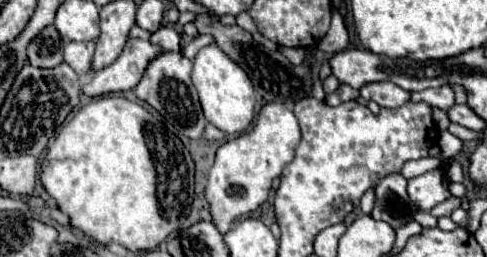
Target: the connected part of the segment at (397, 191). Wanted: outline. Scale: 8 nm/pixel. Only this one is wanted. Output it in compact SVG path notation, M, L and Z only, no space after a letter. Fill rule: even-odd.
M401 173L385 175L375 187L377 199L375 199L375 207L371 215L375 219L387 221L393 229L399 229L401 225L409 223L417 207L409 205L405 187L407 187L407 179Z

